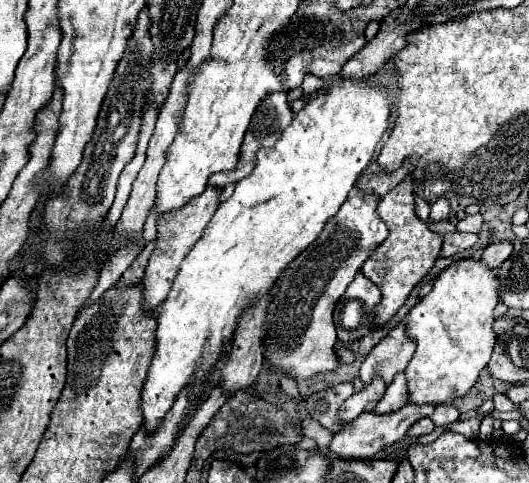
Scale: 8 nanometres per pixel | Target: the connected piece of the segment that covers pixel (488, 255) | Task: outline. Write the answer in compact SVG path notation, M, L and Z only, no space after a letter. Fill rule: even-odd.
M499 241L499 243L491 243L489 247L485 247L481 261L489 267L489 269L497 269L501 267L501 263L513 253L513 245L509 241Z

